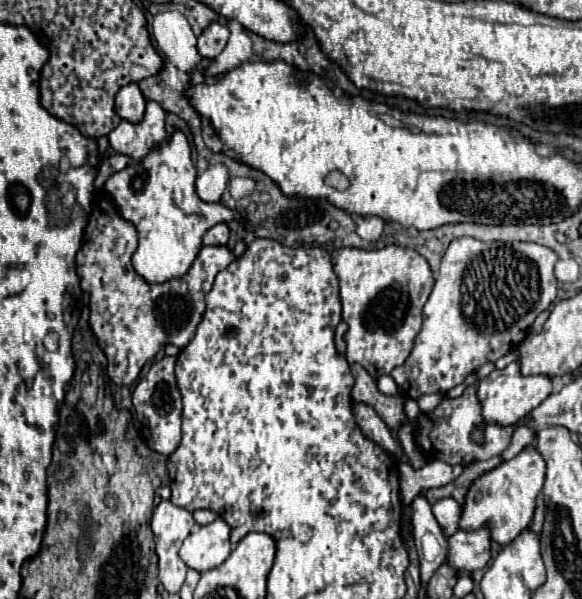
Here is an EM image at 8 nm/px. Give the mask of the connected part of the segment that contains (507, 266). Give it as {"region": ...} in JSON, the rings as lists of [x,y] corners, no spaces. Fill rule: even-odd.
{"region":[[[470,236],[452,240],[442,256],[432,294],[422,308],[424,320],[420,334],[414,338],[414,348],[408,360],[392,370],[400,392],[412,400],[418,400],[422,394],[446,392],[462,384],[472,370],[486,362],[496,362],[514,350],[526,338],[534,318],[556,300],[556,260],[554,250],[534,242],[482,242]]]}

